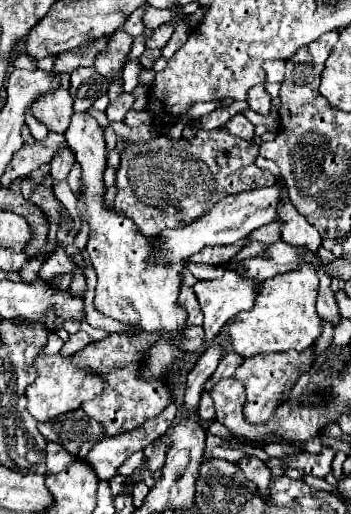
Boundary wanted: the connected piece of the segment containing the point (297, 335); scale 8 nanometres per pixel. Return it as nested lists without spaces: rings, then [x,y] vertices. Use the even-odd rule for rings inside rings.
[[[305,264],[305,268],[299,268],[297,272],[279,274],[265,280],[265,288],[261,288],[261,292],[257,294],[253,310],[239,312],[229,326],[235,352],[243,358],[251,358],[265,352],[303,352],[311,348],[323,332],[321,318],[315,310],[317,292],[319,276],[315,268],[309,268],[309,264]]]

